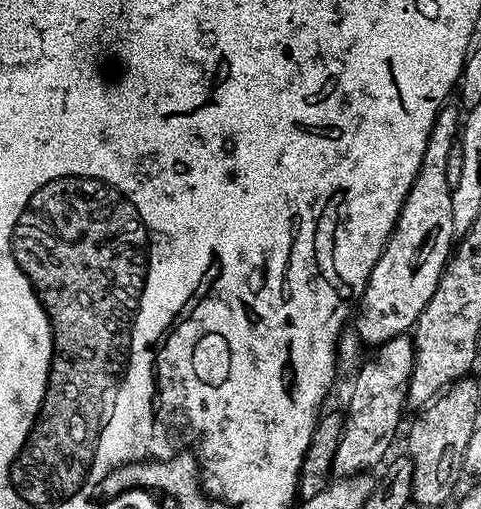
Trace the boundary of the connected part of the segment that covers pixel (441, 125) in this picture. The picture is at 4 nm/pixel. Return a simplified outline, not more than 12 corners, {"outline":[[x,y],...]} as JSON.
{"outline":[[444,106],[363,295],[353,332],[414,329],[453,251]]}

